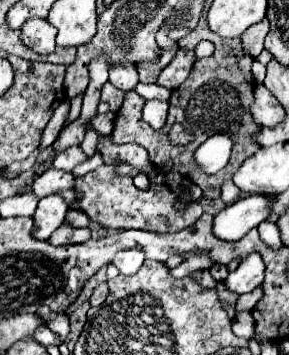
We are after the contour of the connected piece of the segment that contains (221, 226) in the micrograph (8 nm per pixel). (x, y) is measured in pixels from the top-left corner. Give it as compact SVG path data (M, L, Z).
M249 196L243 198L213 218L213 234L219 240L237 242L241 240L249 230L257 228L267 216L271 214L271 200L265 196Z

